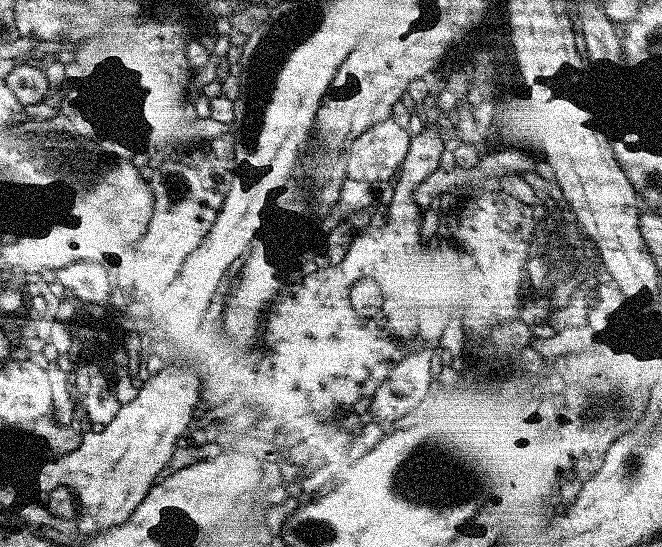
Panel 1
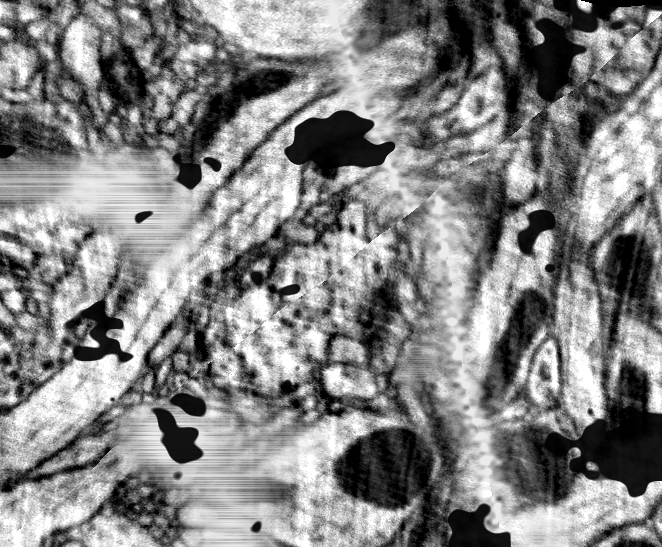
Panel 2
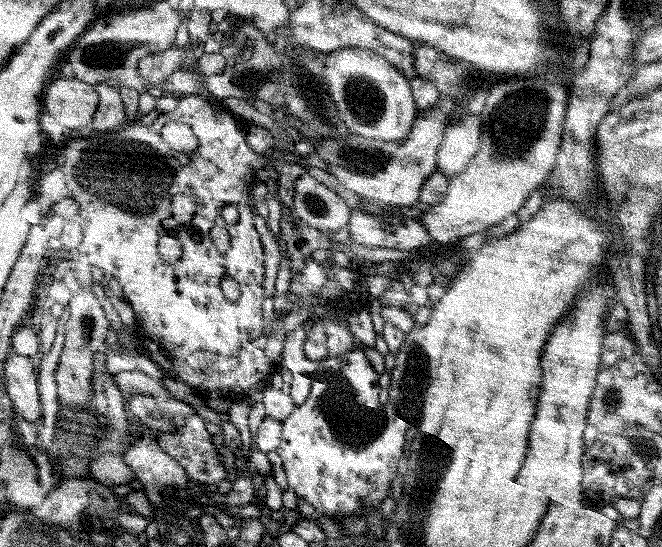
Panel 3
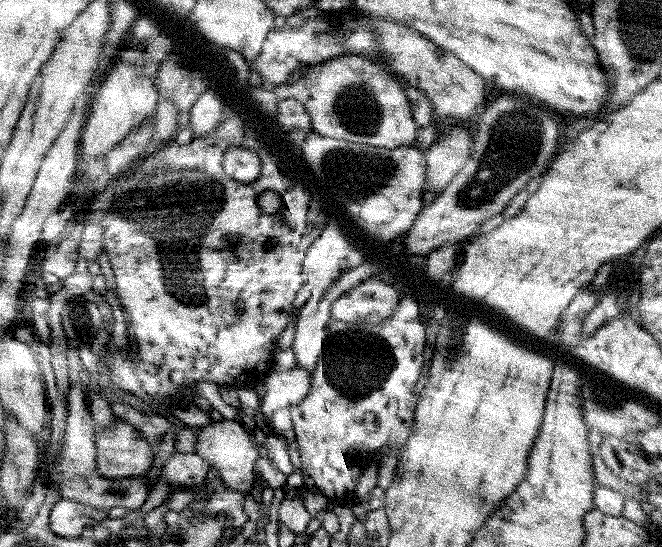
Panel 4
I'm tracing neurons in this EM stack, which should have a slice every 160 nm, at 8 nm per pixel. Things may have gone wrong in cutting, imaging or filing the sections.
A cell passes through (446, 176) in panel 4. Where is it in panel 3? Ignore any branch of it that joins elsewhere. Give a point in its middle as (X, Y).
(462, 143)

